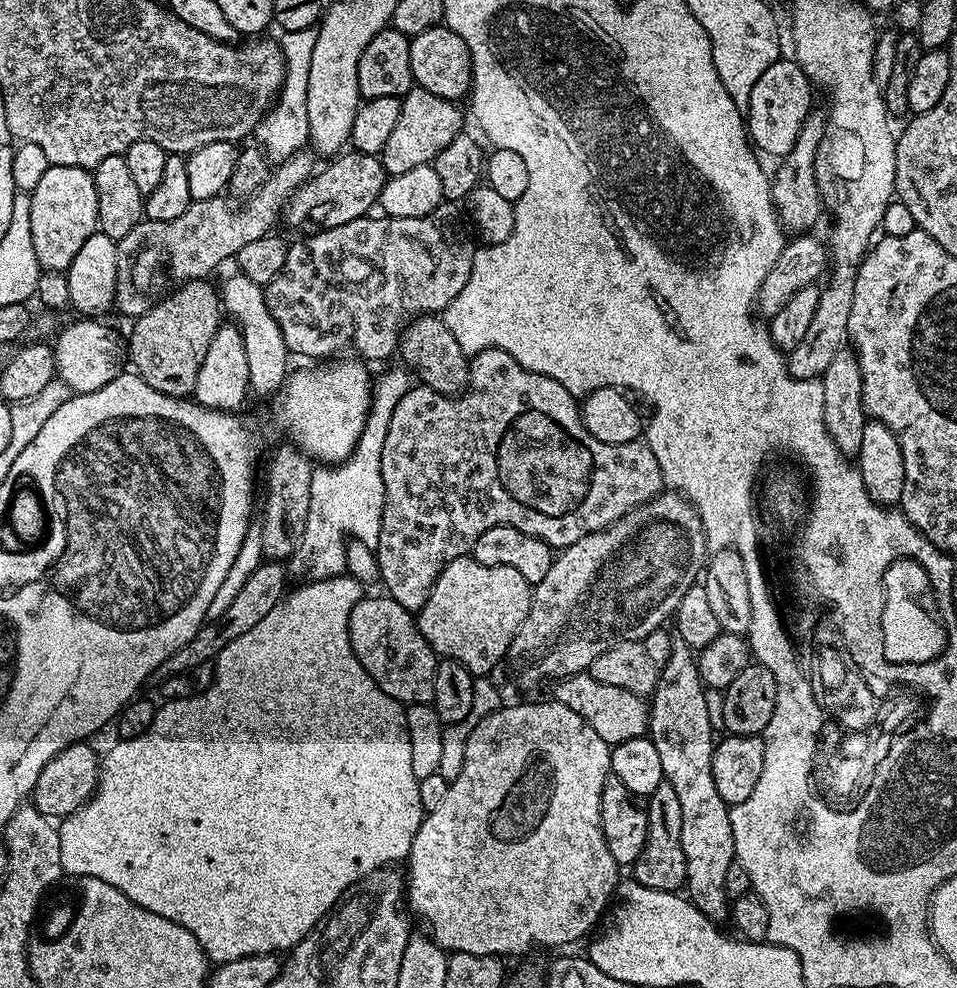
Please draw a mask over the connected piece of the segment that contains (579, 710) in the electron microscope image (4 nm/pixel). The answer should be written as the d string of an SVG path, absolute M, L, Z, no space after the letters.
M580 672L578 675L557 681L553 688L553 699L569 706L576 714L581 714L583 720L594 727L594 732L610 746L647 733L648 704L641 696L619 689L618 686L598 682L587 672Z

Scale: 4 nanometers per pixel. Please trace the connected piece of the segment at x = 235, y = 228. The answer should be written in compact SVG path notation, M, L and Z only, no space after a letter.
M301 150L275 165L268 181L243 202L235 204L231 199L218 195L193 200L187 210L178 214L178 218L170 218L170 222L141 220L134 230L130 230L130 234L126 234L126 238L116 241L118 274L114 308L124 316L135 318L146 314L146 310L161 299L169 286L211 277L211 272L223 260L231 261L242 246L269 235L275 229L272 227L276 220L278 224L290 197L317 171L316 162L317 157L311 151Z

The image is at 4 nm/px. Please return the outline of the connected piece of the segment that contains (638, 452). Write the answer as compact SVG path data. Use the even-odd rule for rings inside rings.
M487 348L469 359L468 386L459 396L443 396L423 386L409 387L407 394L398 402L398 406L394 406L394 414L390 414L386 442L382 442L382 482L384 483L382 526L378 534L378 546L374 549L380 567L380 580L388 587L385 588L387 595L392 596L394 602L398 602L398 606L413 614L419 613L420 607L426 602L428 591L434 586L441 570L450 562L454 562L454 558L469 555L474 542L478 542L478 538L486 534L486 530L499 524L510 526L514 530L522 530L522 534L530 534L546 542L553 550L563 550L578 542L578 538L586 538L586 534L594 534L618 522L630 510L659 496L665 487L658 458L654 458L654 450L650 450L647 443L640 440L625 444L598 442L598 438L591 436L580 420L580 404L577 397L572 396L570 390L566 390L566 386L542 374L526 370L501 348Z

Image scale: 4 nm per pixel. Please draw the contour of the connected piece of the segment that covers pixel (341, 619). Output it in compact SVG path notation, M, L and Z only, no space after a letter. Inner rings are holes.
M341 574L325 580L310 580L299 586L301 588L293 592L291 589L278 602L278 606L274 606L274 610L262 618L262 622L246 630L246 634L234 638L230 646L217 654L212 684L207 690L194 698L178 698L161 703L147 732L138 738L117 739L116 745L108 753L103 753L95 794L79 810L63 817L58 824L62 866L67 875L73 878L102 878L102 882L110 882L110 886L122 890L122 894L138 902L138 906L154 914L162 914L162 918L170 918L170 922L178 922L178 926L186 926L186 930L198 938L198 946L202 946L209 961L216 964L225 964L234 958L261 956L267 952L284 954L295 948L302 938L306 938L306 934L310 934L310 930L314 930L317 922L340 903L345 893L359 885L365 876L379 872L385 866L395 865L395 860L407 861L414 834L418 834L418 826L426 815L422 794L418 794L420 780L414 774L414 754L405 705L390 698L390 694L383 692L374 678L362 670L362 662L358 662L350 642L350 614L362 598L360 581ZM302 808L304 814L312 814L314 822L324 822L324 826L342 830L340 862L320 870L292 870L292 818L302 818Z

